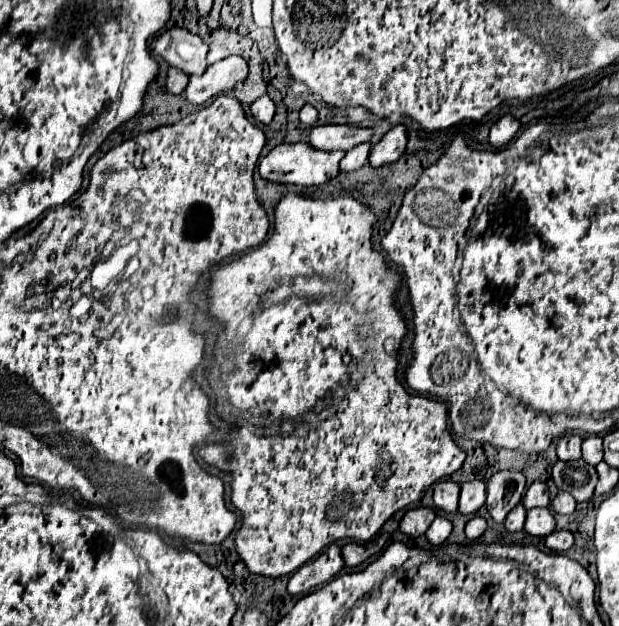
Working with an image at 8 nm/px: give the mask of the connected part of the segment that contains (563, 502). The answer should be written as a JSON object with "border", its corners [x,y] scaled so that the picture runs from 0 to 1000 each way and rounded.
{"border":[[[908,784],[908,788],[901,788],[898,797],[892,800],[892,813],[895,813],[895,819],[921,823],[921,819],[927,819],[927,813],[931,813],[931,800],[927,800],[924,791],[918,791],[918,788]]]}

